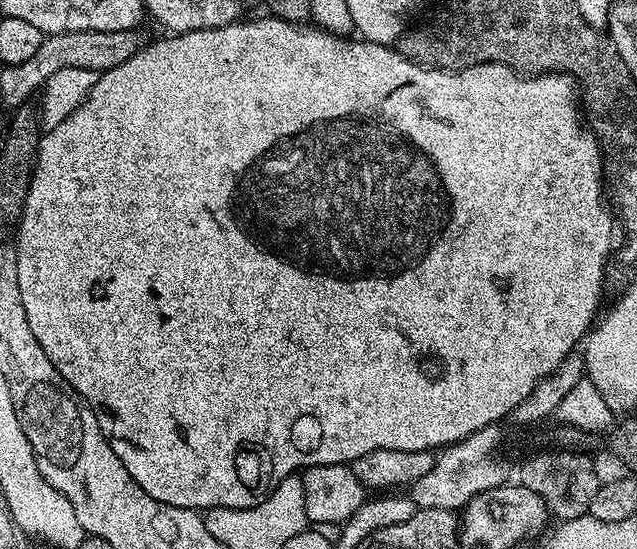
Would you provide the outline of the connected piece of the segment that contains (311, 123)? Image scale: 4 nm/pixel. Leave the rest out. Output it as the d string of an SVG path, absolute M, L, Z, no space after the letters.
M265 16L265 17L266 17L266 18L254 18L254 19L252 19L252 20L251 20L251 22L245 22L245 20L239 20L239 21L237 21L237 22L233 22L233 23L232 23L232 24L228 24L228 25L227 25L227 26L211 26L211 27L209 27L209 28L207 28L207 29L205 29L205 30L193 30L193 31L192 31L192 32L188 32L188 33L187 33L187 34L175 34L175 35L173 35L173 36L162 36L162 37L166 37L166 38L162 38L162 39L160 39L160 40L159 40L159 42L154 42L154 43L152 43L152 44L151 44L151 46L149 46L149 44L146 44L146 45L143 45L143 46L142 46L142 48L141 48L141 49L140 49L140 50L138 50L138 51L137 51L137 52L136 52L136 54L135 54L135 55L134 55L134 56L132 56L132 58L131 58L131 59L128 59L128 60L126 60L126 61L124 61L124 64L120 64L120 66L119 66L119 67L114 67L114 68L112 68L112 69L111 69L111 70L106 70L106 71L104 71L104 72L102 72L102 73L99 73L99 74L98 74L98 75L97 75L97 82L96 82L96 84L95 84L95 86L94 86L94 87L92 87L92 89L91 89L91 90L90 90L90 95L88 95L88 96L87 96L87 97L86 97L86 99L85 99L85 100L84 100L84 104L80 104L80 108L76 108L76 112L72 112L72 116L68 116L68 120L64 120L64 124L56 124L56 128L52 128L52 129L51 129L51 130L46 130L46 131L45 131L45 133L43 133L43 134L42 134L42 135L41 135L41 137L39 137L39 140L38 140L38 155L36 155L36 157L35 157L35 158L34 158L34 171L33 171L33 172L32 172L32 176L31 176L31 177L30 177L30 187L29 187L29 188L28 188L28 196L27 196L27 197L26 197L26 203L24 203L24 205L23 205L23 206L22 206L22 216L21 216L21 218L19 218L19 219L18 219L18 225L17 225L17 227L16 227L16 233L18 233L18 246L17 246L17 245L16 245L16 253L17 253L17 256L18 256L18 279L19 279L19 280L20 280L20 296L21 296L21 298L22 298L22 299L23 299L23 300L24 300L24 312L25 312L25 313L26 313L26 315L28 315L28 324L29 324L29 325L30 325L30 326L31 326L31 327L32 327L32 336L36 336L36 340L40 340L40 348L44 348L44 352L45 352L45 354L47 354L47 356L48 356L48 360L52 360L52 364L53 364L53 365L54 365L54 367L55 367L55 368L56 368L56 372L60 372L60 376L64 376L64 380L68 380L68 384L72 384L72 388L73 388L73 389L74 389L74 391L76 391L76 392L77 392L77 394L78 394L78 395L79 395L79 396L80 396L80 397L81 397L81 398L83 398L83 399L84 399L84 401L85 401L85 402L87 402L87 403L88 403L88 405L90 405L90 407L91 407L91 408L92 408L92 412L93 412L93 413L94 413L94 415L95 415L95 416L96 416L96 420L97 420L97 421L98 421L98 423L99 423L99 424L100 424L100 428L101 428L101 429L102 429L102 431L103 431L103 432L104 432L104 436L105 436L105 437L106 437L106 439L107 439L107 440L108 440L108 444L109 444L109 445L110 445L110 447L111 447L111 448L112 448L112 452L116 452L116 456L120 456L120 464L124 464L124 468L128 468L128 472L129 472L129 473L130 473L130 475L131 475L131 476L132 476L132 477L134 477L134 479L135 479L135 480L136 480L136 484L140 484L140 488L144 488L144 492L148 492L148 496L152 496L152 500L160 500L160 501L161 501L161 502L163 502L163 503L164 503L164 504L172 504L172 505L173 505L173 506L179 506L179 507L180 507L180 508L188 508L188 509L189 509L189 510L196 510L196 511L199 511L199 512L205 512L205 511L208 511L208 510L212 510L212 509L215 509L215 508L216 508L216 507L217 507L217 506L223 506L223 507L224 507L224 508L230 508L230 509L240 509L240 510L244 510L244 509L248 509L248 508L249 508L249 507L250 507L250 506L254 506L254 505L258 505L258 504L260 504L260 502L261 502L261 501L263 501L263 500L264 500L264 499L265 499L265 498L266 498L266 497L267 497L267 496L269 496L269 494L270 494L270 493L272 493L272 492L273 492L273 490L274 490L274 489L275 489L275 488L277 488L277 485L278 485L278 484L280 484L280 482L281 482L281 481L282 481L282 480L284 480L284 479L285 479L285 478L286 478L286 477L288 477L288 476L290 476L290 475L297 475L297 474L298 474L298 473L299 473L299 472L302 472L302 471L304 471L304 470L306 470L306 468L307 468L307 467L310 467L310 466L316 466L316 465L340 465L340 464L342 464L342 463L347 463L347 464L352 464L352 463L354 463L354 461L356 461L356 459L357 459L357 458L359 458L359 457L360 457L360 456L368 456L368 452L372 452L372 451L373 451L373 450L399 450L399 451L400 451L400 452L420 452L420 451L421 451L421 450L428 450L428 451L431 451L431 452L438 452L438 451L441 451L441 450L442 450L442 449L443 449L443 448L445 448L445 447L448 447L448 446L453 446L453 445L454 445L454 443L456 443L456 442L460 442L460 441L462 441L462 440L464 440L464 439L465 439L465 438L467 438L467 437L468 437L468 436L472 436L472 435L473 435L473 434L475 434L475 433L476 433L476 432L480 432L480 431L481 431L481 430L483 430L483 428L485 428L485 426L492 426L492 425L495 425L495 424L498 424L498 423L501 423L501 422L502 422L502 421L503 421L503 420L502 420L502 419L501 419L501 418L507 418L507 419L509 419L509 418L510 418L510 417L511 417L511 415L513 415L513 413L514 413L514 409L515 409L515 408L517 408L517 407L518 407L518 406L519 406L519 405L520 405L520 403L521 403L521 402L522 402L522 401L524 401L524 399L525 399L525 398L526 398L526 397L528 397L528 395L529 395L529 394L530 394L530 393L531 393L531 392L533 392L533 391L534 391L534 389L535 389L535 388L536 388L536 384L537 384L537 383L538 383L538 382L539 382L539 380L540 380L540 379L541 379L541 378L547 378L547 376L549 376L549 375L550 375L550 373L551 373L551 372L553 372L553 370L554 370L554 369L556 369L556 367L557 367L557 366L559 366L559 365L560 365L560 364L561 364L561 363L562 363L562 362L563 362L563 360L564 360L564 359L566 359L566 357L567 357L567 356L569 356L569 354L572 354L572 353L575 353L575 350L576 350L576 347L577 347L577 346L574 346L574 345L576 345L576 344L577 344L577 342L578 342L578 345L579 345L579 343L581 343L581 342L582 342L582 341L583 341L583 339L585 339L585 337L586 337L586 335L587 335L587 333L588 333L588 331L589 331L589 330L590 330L590 329L591 329L591 327L593 327L593 326L594 326L594 325L595 325L595 322L596 322L596 317L595 317L595 318L594 318L594 313L596 313L596 312L597 312L597 310L598 310L598 305L600 305L600 304L601 304L601 302L602 302L602 277L604 277L604 276L605 276L605 274L606 274L606 257L608 257L608 256L609 256L609 254L610 254L610 242L611 242L611 246L612 246L612 235L613 235L613 234L614 234L614 233L615 233L615 230L616 230L616 222L615 222L615 219L614 219L614 218L613 218L613 217L612 217L612 210L611 210L611 207L610 207L610 206L609 206L609 205L608 205L608 202L607 202L607 199L606 199L606 198L605 198L605 197L604 197L604 183L603 183L603 181L602 181L602 164L603 164L603 161L604 161L604 151L603 151L603 150L602 150L602 149L601 149L601 148L599 148L599 146L598 146L598 139L597 139L597 138L595 138L595 137L594 137L594 134L593 134L593 133L592 133L592 132L591 132L591 130L589 130L589 129L588 129L588 128L587 128L587 127L586 127L586 126L585 126L585 125L584 125L584 118L583 118L583 115L582 115L582 114L581 114L581 113L580 113L580 98L579 98L579 95L578 95L578 94L577 94L577 93L576 93L576 83L575 83L575 81L574 81L574 79L573 79L573 78L571 78L571 77L570 77L570 75L569 75L569 74L560 74L560 73L557 73L557 72L555 72L555 73L553 73L553 74L535 74L535 75L533 75L533 76L523 76L523 75L522 75L522 74L521 74L521 73L519 73L519 71L517 71L517 70L513 70L513 69L512 69L512 68L511 68L511 67L510 67L510 66L501 66L501 65L500 65L500 64L499 64L499 63L498 63L498 62L480 62L480 63L477 63L477 64L471 64L471 65L469 65L469 66L467 66L467 67L466 67L466 69L464 69L464 70L459 70L459 71L457 71L457 70L439 70L439 69L437 69L437 68L427 68L427 67L424 67L424 66L420 66L420 65L418 65L418 63L417 63L417 62L410 62L410 61L408 61L408 59L407 59L407 58L406 58L406 57L404 57L404 55L402 55L402 54L399 54L399 53L398 53L398 51L397 51L397 49L394 49L394 48L391 48L391 47L390 47L390 46L381 46L381 45L380 45L380 44L376 44L376 43L375 43L375 42L367 42L367 41L365 41L365 40L357 40L357 41L358 41L358 42L353 42L353 41L354 41L354 40L355 40L355 39L354 39L354 38L353 38L353 37L350 37L350 36L339 36L339 35L337 35L337 34L329 34L329 32L327 32L327 31L326 31L326 30L323 30L323 29L321 29L321 28L313 28L313 29L314 29L314 30L309 30L309 29L310 29L310 28L311 28L311 27L310 27L310 26L309 26L309 25L306 25L306 24L295 24L295 23L292 23L292 22L285 22L285 21L284 21L284 20L280 20L280 19L279 19L279 18L275 18L275 17L273 17L273 16Z

